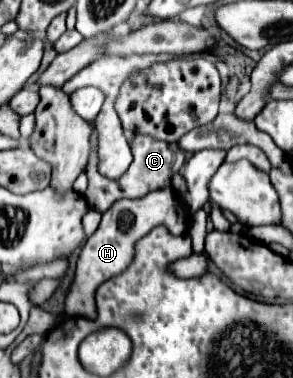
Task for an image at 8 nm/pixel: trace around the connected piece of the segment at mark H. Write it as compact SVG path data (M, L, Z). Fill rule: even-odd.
M172 187L150 191L148 195L140 199L116 201L102 215L100 227L96 229L94 235L88 237L78 257L76 277L65 298L65 314L70 317L94 319L96 317L96 303L94 303L96 289L110 277L116 277L130 267L130 263L134 261L136 241L140 241L144 235L148 235L148 231L152 231L158 225L164 225L172 235L184 235L188 229L188 213L184 211L180 195L176 195Z

